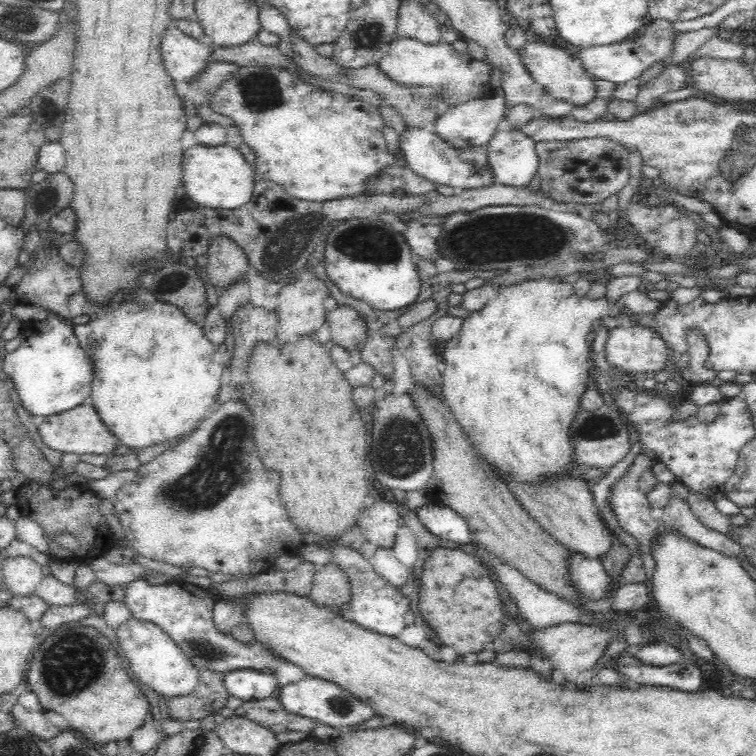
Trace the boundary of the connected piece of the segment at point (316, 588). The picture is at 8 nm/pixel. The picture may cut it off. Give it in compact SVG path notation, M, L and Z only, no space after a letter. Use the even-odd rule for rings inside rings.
M338 565L319 566L313 578L310 600L326 608L340 608L350 602L351 584L345 572Z

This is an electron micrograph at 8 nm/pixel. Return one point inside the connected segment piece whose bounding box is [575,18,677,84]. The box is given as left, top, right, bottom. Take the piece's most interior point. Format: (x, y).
(619, 62)

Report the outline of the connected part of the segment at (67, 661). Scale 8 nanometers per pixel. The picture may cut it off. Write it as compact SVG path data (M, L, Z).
M80 624L66 625L54 631L52 636L40 644L31 658L26 676L30 684L30 690L38 694L41 707L45 710L53 710L61 714L69 722L70 728L80 730L84 737L100 746L110 741L130 740L132 732L140 728L146 722L150 713L150 705L143 692L136 690L136 684L132 682L130 672L126 664L118 658L118 652L114 650L115 642L108 640L94 627Z

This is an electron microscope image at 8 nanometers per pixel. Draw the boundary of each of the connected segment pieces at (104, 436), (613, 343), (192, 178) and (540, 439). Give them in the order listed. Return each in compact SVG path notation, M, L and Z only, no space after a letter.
M89 401L77 408L40 419L37 427L43 443L48 448L63 453L111 455L119 443L118 437L106 427L102 419L99 418L98 411Z
M624 324L610 330L604 354L608 364L617 367L618 371L624 374L642 373L652 376L663 370L666 364L673 362L671 346L662 339L662 336L649 327L635 324Z
M226 143L220 146L195 145L182 156L182 183L185 196L197 205L208 208L234 210L250 200L252 184L257 178L254 165L250 165L239 149Z
M559 277L551 279L529 279L520 283L502 287L498 292L498 296L494 296L480 310L470 312L469 316L463 320L461 330L450 338L444 348L444 352L440 355L440 360L446 365L446 370L442 373L443 382L443 402L458 421L460 428L465 432L466 438L470 441L474 452L477 452L478 457L482 461L486 461L488 469L495 480L504 480L504 477L509 476L510 480L517 480L523 484L544 484L548 482L546 478L557 478L560 476L572 476L576 470L574 443L570 439L570 424L574 420L574 416L581 410L581 397L584 392L591 387L590 378L594 369L590 366L592 354L592 346L587 342L587 335L591 330L591 326L600 318L606 316L618 316L622 314L618 305L614 305L614 301L610 301L608 297L602 296L599 299L590 300L588 296L578 297L574 293L572 285L565 281L560 281Z

